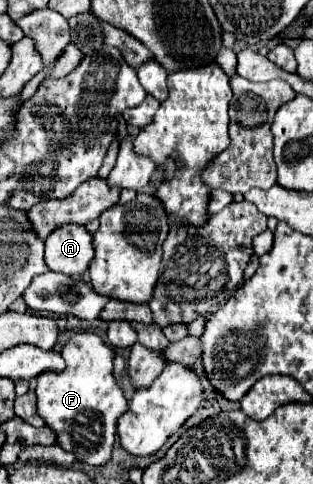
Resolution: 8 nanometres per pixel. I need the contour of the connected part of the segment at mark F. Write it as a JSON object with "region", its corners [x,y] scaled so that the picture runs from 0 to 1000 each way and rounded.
{"region":[[[256,684],[204,713],[198,738],[211,746],[198,771],[147,771],[115,783],[121,857],[179,895],[179,919],[204,932],[243,940],[275,961],[339,961],[358,948],[371,911],[371,866],[409,845],[409,829],[358,775],[364,725],[313,692]]]}

